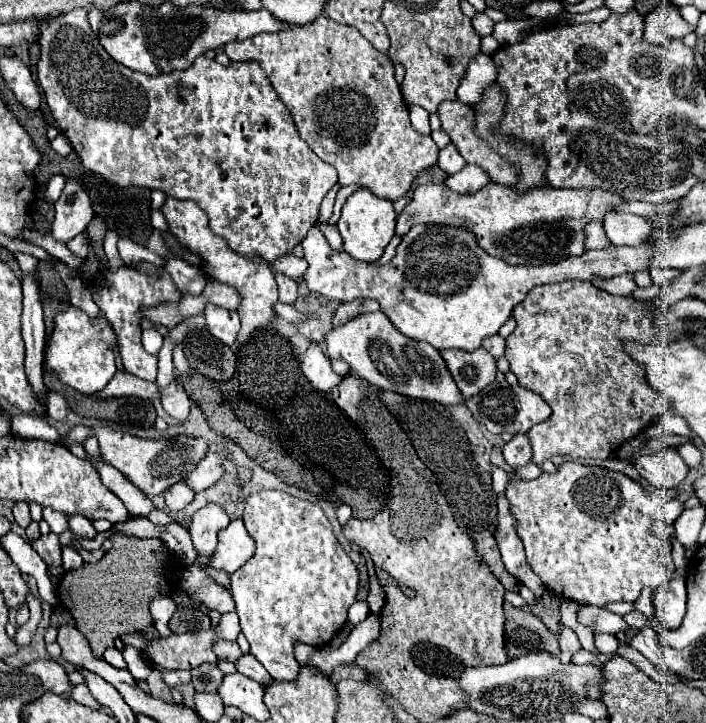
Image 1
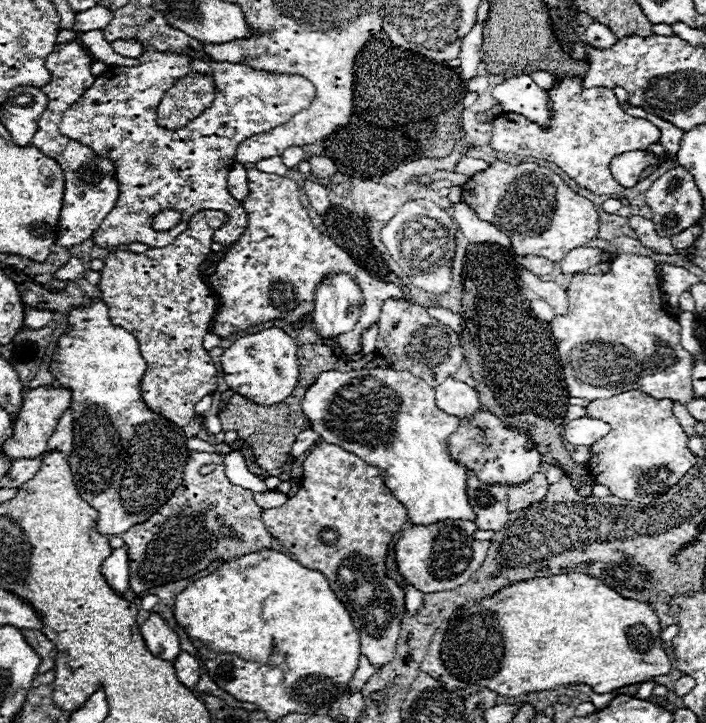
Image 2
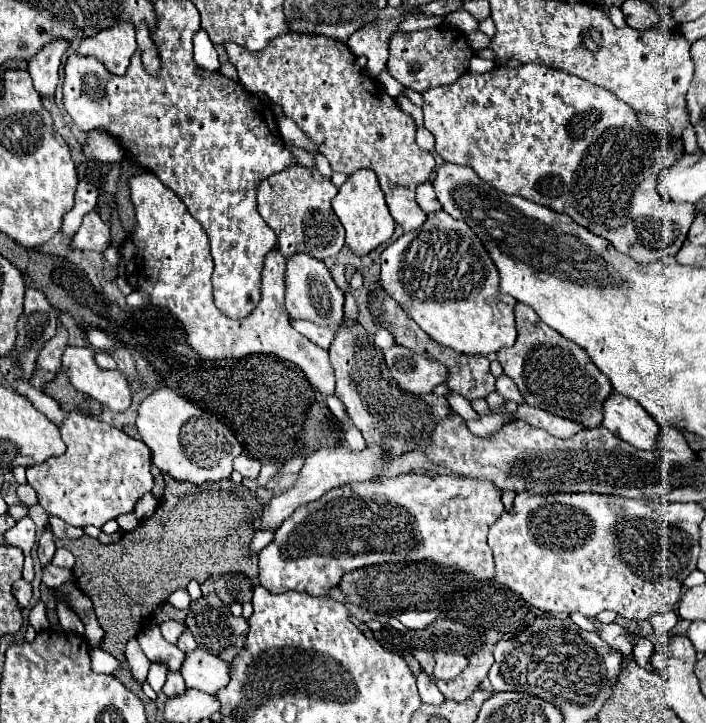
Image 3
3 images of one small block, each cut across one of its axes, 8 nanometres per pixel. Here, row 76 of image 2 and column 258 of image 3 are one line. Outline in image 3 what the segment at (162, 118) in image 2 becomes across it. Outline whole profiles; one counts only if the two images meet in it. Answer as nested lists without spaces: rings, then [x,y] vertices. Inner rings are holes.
[[[304,166],[286,168],[258,184],[258,212],[276,232],[278,250],[284,258],[290,258],[294,254],[308,254],[316,260],[326,260],[342,250],[344,226],[330,206],[336,192],[338,190],[330,182],[330,178],[324,178],[318,170],[310,170]]]

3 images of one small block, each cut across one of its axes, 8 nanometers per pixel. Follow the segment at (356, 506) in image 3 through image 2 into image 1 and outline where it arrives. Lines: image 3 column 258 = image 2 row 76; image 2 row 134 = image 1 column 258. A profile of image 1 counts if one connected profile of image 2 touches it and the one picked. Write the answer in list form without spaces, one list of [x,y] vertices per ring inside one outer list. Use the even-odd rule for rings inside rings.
[[[260,490],[246,498],[242,522],[256,544],[254,556],[230,576],[230,594],[236,600],[242,632],[250,642],[250,652],[266,666],[274,680],[296,680],[300,664],[294,656],[294,644],[302,642],[322,648],[346,624],[348,608],[356,602],[358,592],[356,564],[342,550],[322,508],[308,500],[278,490]]]

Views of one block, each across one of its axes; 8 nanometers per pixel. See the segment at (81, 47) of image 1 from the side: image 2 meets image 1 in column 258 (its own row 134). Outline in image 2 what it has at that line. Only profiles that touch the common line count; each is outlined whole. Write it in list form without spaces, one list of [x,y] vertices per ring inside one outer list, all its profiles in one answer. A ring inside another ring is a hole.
[[[144,52],[138,60],[140,64],[136,66],[110,66],[78,102],[68,106],[62,118],[62,134],[86,144],[98,156],[110,158],[116,164],[120,198],[96,230],[94,244],[100,248],[132,242],[142,242],[150,248],[166,246],[186,230],[190,218],[200,210],[226,212],[228,220],[214,232],[212,240],[222,246],[234,244],[248,224],[248,214],[228,192],[226,180],[234,166],[238,144],[288,122],[296,112],[304,110],[314,98],[312,82],[302,76],[256,72],[250,66],[232,62],[190,62],[186,56],[172,52]],[[192,72],[214,74],[214,102],[202,116],[180,130],[158,126],[156,108],[162,96],[178,78]],[[162,210],[176,210],[182,214],[182,220],[168,232],[154,232],[152,216]]]

